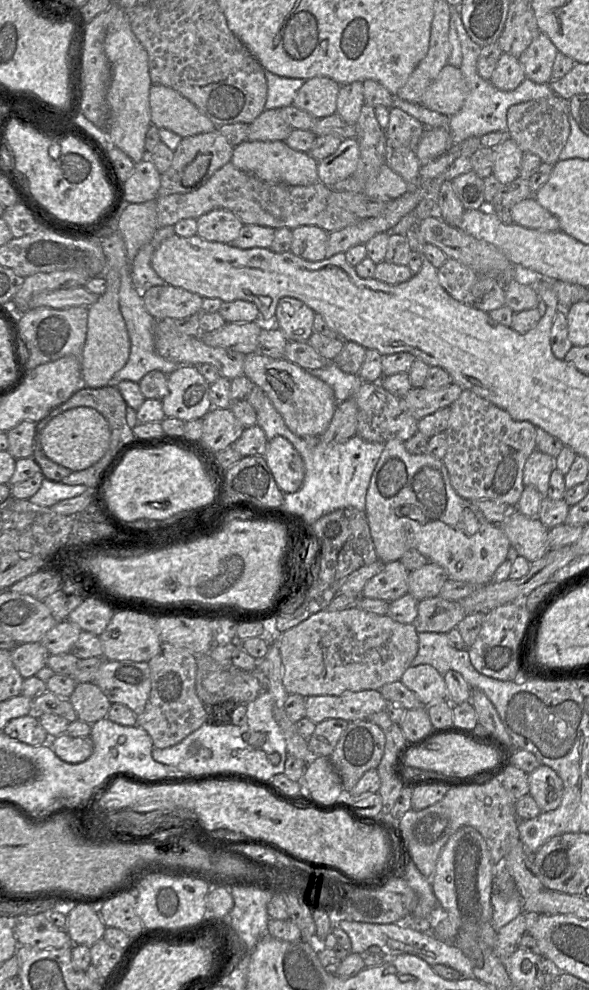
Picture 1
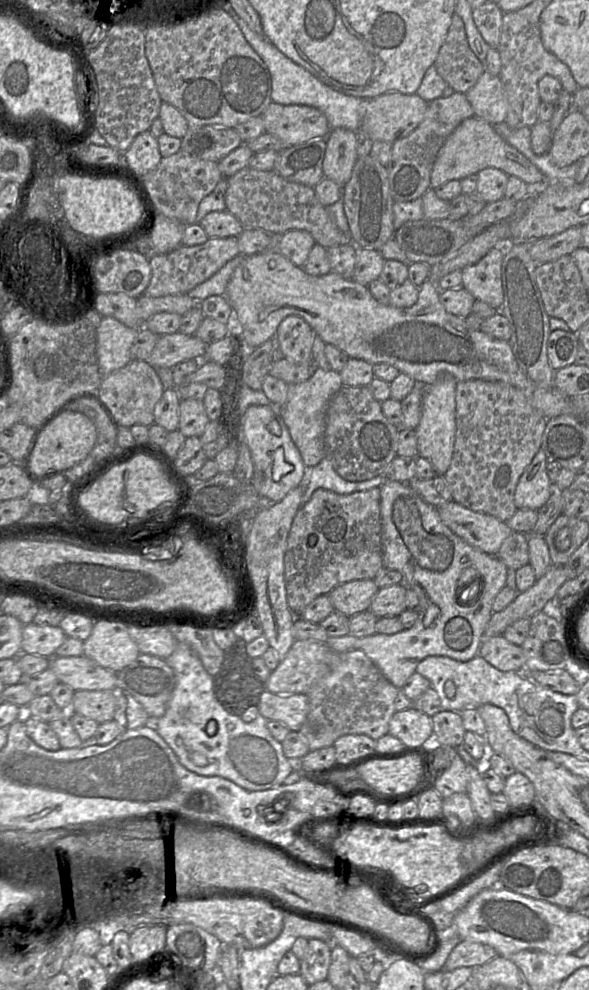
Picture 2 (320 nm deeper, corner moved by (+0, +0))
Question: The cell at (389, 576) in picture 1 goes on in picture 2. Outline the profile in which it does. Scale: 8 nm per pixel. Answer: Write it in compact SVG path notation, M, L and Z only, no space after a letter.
M372 579L354 580L337 586L327 596L334 611L352 617L369 609L378 590Z

